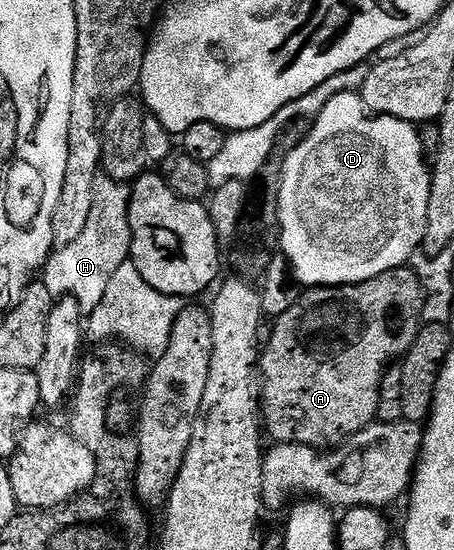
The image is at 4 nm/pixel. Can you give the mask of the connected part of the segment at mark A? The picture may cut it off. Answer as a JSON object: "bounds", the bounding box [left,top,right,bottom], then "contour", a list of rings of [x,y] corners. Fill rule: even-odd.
{"bounds":[260,265,424,449],"contour":[[[409,265],[397,267],[388,273],[377,274],[368,281],[348,283],[342,287],[315,287],[299,294],[292,309],[273,320],[274,332],[271,333],[267,343],[265,340],[264,350],[260,355],[260,415],[264,420],[265,430],[266,427],[270,430],[271,440],[274,443],[299,443],[319,449],[333,449],[349,441],[356,433],[360,433],[360,429],[375,422],[378,418],[377,402],[380,401],[382,375],[391,364],[401,360],[412,345],[412,341],[416,341],[418,332],[424,326],[423,313],[424,289],[420,285],[420,277],[416,277],[414,268]]]}

